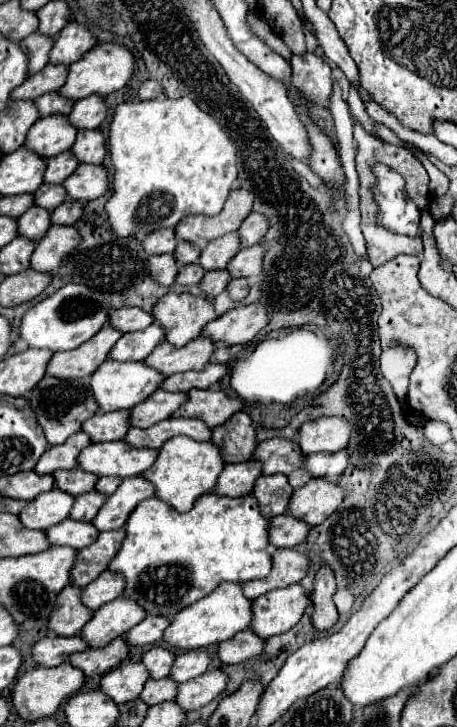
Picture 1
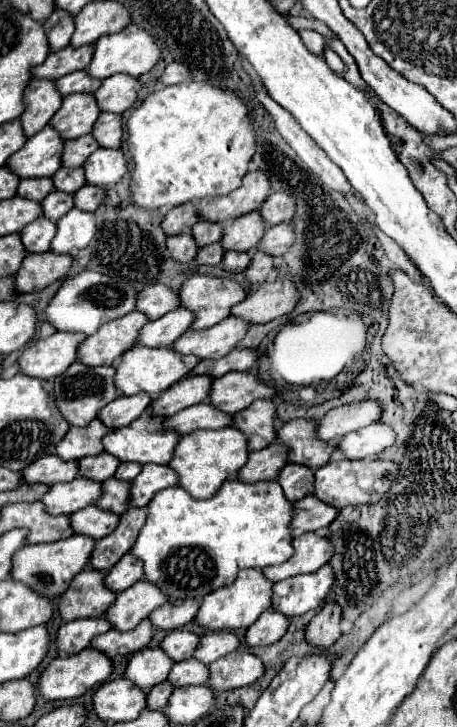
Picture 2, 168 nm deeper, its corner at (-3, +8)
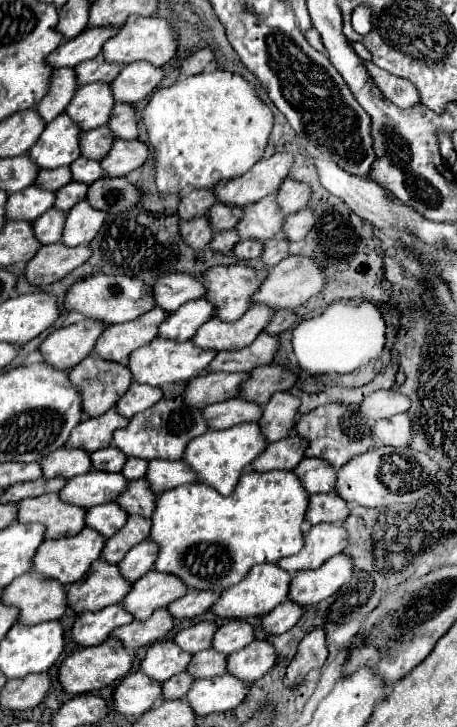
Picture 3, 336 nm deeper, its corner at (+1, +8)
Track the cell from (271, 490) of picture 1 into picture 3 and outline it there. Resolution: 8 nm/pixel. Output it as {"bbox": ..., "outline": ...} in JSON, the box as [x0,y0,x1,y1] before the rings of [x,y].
{"bbox":[294,458,336,494],"outline":[[[304,458],[294,468],[294,474],[302,482],[302,486],[308,490],[308,494],[332,492],[334,490],[336,470],[328,462],[320,460],[320,458]]]}

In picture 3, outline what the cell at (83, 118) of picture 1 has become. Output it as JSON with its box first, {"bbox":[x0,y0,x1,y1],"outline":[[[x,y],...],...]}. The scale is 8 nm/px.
{"bbox":[110,62,162,104],"outline":[[[134,62],[124,66],[118,78],[110,84],[114,100],[122,104],[136,104],[158,86],[162,76],[162,68],[156,68],[148,62]]]}

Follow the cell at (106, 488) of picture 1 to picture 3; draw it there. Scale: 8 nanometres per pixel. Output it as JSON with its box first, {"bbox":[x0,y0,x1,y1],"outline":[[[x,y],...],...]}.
{"bbox":[122,458,148,480],"outline":[[[128,458],[126,466],[122,468],[122,474],[124,474],[126,480],[136,480],[136,478],[142,478],[146,474],[146,468],[148,468],[146,460],[142,460],[142,458]]]}

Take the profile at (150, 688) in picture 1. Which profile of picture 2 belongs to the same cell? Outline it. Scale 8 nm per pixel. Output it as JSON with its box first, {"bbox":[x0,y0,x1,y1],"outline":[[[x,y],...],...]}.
{"bbox":[168,658,210,686],"outline":[[[190,658],[186,662],[176,662],[170,670],[168,680],[174,682],[174,686],[194,686],[194,684],[206,684],[210,676],[210,670],[206,664]]]}

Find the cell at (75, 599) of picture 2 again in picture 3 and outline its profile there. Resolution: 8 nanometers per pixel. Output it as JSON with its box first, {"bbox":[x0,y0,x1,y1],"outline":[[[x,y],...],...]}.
{"bbox":[68,560,130,612],"outline":[[[96,560],[88,574],[68,588],[68,606],[76,612],[98,612],[106,606],[122,602],[130,590],[130,582],[120,576],[118,566]]]}

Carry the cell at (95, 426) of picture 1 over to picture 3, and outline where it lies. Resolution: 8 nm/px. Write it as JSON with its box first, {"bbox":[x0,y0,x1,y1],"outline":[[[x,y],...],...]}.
{"bbox":[116,382,162,418],"outline":[[[132,382],[130,388],[126,390],[126,394],[116,402],[116,410],[124,418],[132,418],[134,414],[144,412],[146,408],[154,406],[160,398],[162,398],[162,390],[160,388]]]}

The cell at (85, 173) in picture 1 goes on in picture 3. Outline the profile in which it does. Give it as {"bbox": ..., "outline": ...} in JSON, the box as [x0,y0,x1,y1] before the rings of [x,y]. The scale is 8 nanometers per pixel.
{"bbox":[102,140,148,176],"outline":[[[114,140],[110,154],[102,158],[104,176],[126,176],[128,172],[140,168],[148,158],[148,148],[138,140]]]}

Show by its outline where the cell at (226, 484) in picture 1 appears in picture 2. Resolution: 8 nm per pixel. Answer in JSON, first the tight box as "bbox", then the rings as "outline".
{"bbox":[238,440,288,482],"outline":[[[274,440],[268,448],[250,452],[246,466],[238,472],[238,478],[244,482],[258,482],[258,480],[276,480],[280,470],[288,464],[288,448]]]}

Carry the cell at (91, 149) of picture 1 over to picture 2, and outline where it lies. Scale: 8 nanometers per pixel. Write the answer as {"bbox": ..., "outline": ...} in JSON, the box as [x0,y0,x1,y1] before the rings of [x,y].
{"bbox":[92,112,124,148],"outline":[[[102,112],[98,122],[94,124],[92,134],[94,134],[94,138],[98,138],[98,144],[102,148],[120,148],[122,146],[122,134],[124,134],[122,116]]]}

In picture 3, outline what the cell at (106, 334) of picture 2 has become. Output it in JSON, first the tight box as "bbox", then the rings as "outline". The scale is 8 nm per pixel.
{"bbox":[92,308,166,364],"outline":[[[154,308],[142,318],[122,322],[122,326],[106,326],[100,338],[94,344],[92,354],[114,360],[118,364],[126,364],[132,350],[148,344],[158,334],[158,324],[166,318],[166,312]]]}

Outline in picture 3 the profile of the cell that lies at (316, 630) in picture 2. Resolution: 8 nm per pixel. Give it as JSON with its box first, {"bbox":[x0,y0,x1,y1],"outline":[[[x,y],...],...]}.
{"bbox":[286,626,328,686],"outline":[[[320,626],[320,628],[314,628],[310,634],[306,634],[306,638],[300,642],[298,652],[286,670],[288,686],[300,684],[306,674],[310,674],[312,670],[320,670],[326,658],[328,658],[326,632]]]}

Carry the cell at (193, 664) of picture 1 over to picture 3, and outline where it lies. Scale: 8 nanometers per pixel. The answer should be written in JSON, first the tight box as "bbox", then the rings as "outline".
{"bbox":[212,620,254,656],"outline":[[[232,620],[232,622],[228,622],[216,630],[216,634],[212,638],[212,648],[220,650],[220,654],[228,656],[228,654],[244,648],[252,640],[254,640],[252,626],[248,622]]]}

